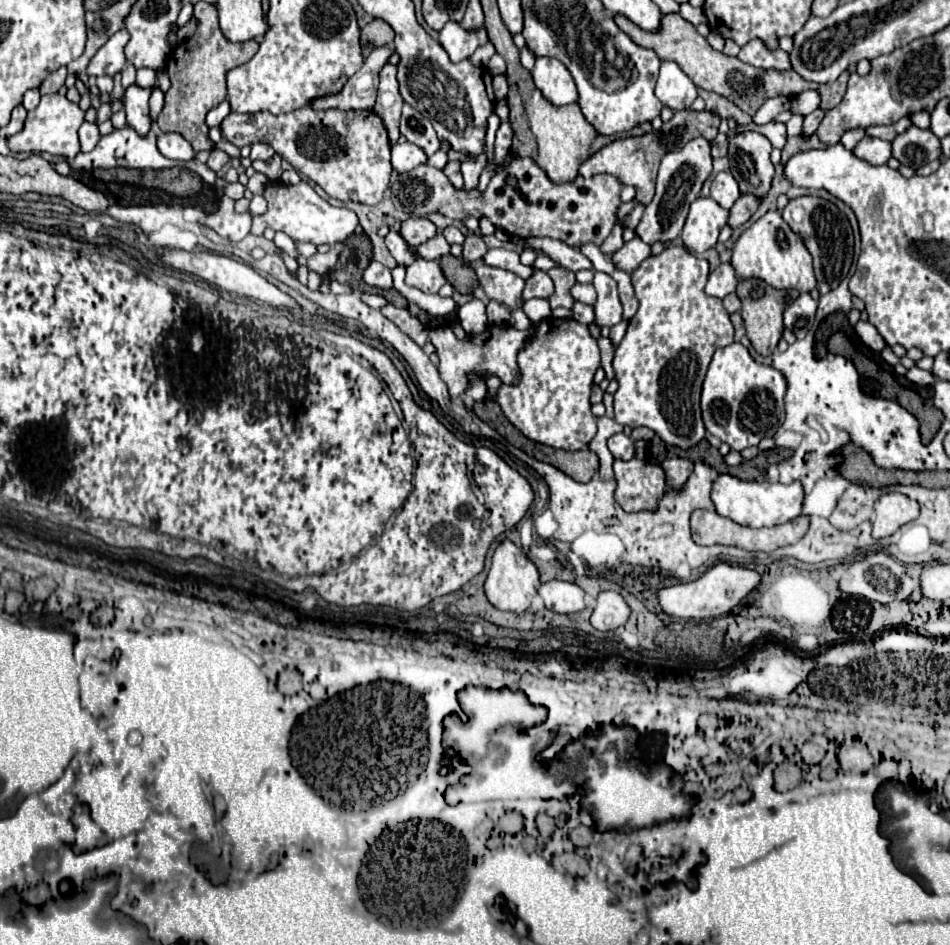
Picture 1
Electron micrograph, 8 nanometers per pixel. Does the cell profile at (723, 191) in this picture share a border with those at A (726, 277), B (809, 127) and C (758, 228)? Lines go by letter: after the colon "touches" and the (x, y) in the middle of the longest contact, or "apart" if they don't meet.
A: apart
B: apart
C: apart

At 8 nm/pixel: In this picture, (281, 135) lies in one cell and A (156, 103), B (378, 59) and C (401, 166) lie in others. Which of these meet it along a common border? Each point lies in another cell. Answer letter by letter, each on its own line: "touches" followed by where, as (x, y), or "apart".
A: apart
B: touches (339, 109)
C: touches (390, 157)

